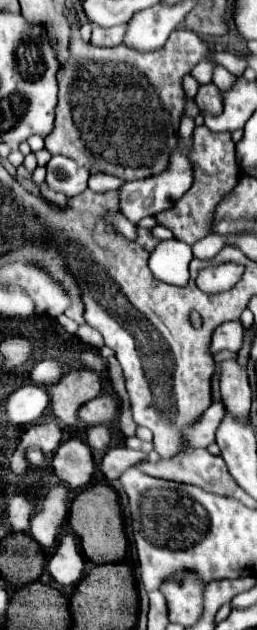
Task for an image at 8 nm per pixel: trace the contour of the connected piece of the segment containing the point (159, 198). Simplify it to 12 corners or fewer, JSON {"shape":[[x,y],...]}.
{"shape":[[181,121],[181,147],[167,171],[123,183],[121,213],[137,223],[173,207],[191,187],[187,143],[195,121]]}

